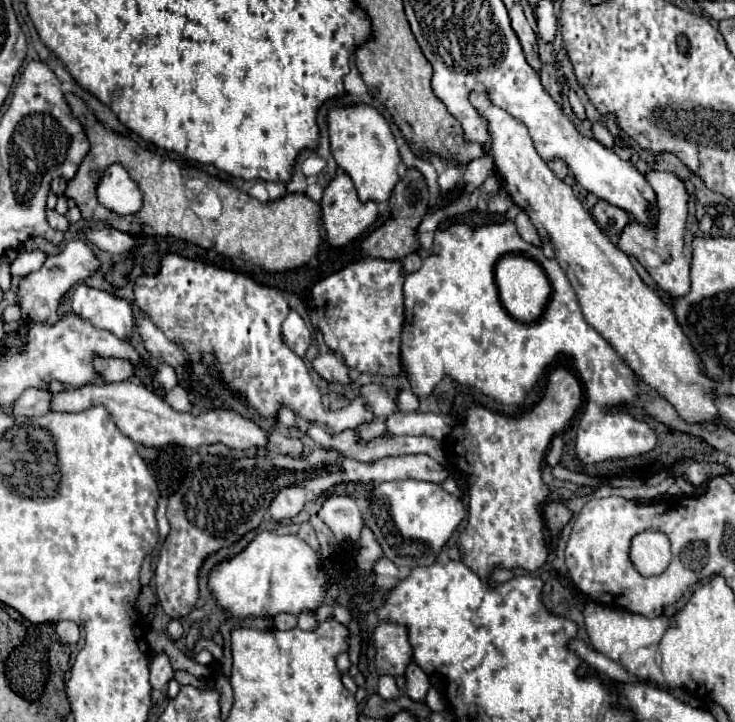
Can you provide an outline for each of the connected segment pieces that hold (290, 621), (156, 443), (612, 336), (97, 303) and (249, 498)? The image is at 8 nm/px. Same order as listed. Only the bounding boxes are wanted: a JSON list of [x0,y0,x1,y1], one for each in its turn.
[[274,613,298,631],[54,381,268,449],[470,93,718,423],[72,285,134,339],[156,449,450,619]]

